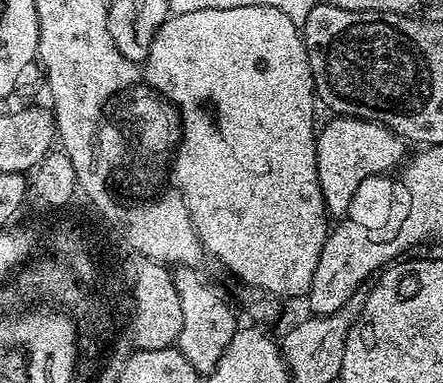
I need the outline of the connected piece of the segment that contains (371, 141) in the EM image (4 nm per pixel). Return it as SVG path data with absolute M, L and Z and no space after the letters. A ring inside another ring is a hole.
M339 115L330 119L334 120L328 121L323 128L321 125L316 132L316 168L327 213L342 218L350 205L354 186L369 176L393 173L403 163L408 144L383 124L371 120Z

